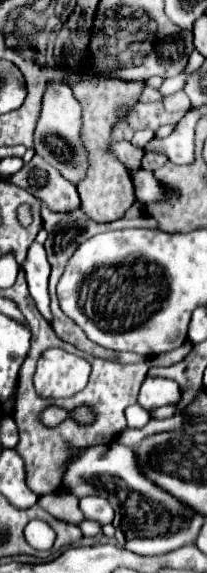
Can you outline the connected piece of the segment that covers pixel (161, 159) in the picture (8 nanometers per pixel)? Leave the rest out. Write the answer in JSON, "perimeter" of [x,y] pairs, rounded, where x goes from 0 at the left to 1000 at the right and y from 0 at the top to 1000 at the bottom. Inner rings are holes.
{"perimeter":[[[710,260],[700,271],[691,271],[691,277],[681,277],[681,295],[700,295],[700,298],[749,298],[749,295],[787,291],[807,281],[816,281],[816,277],[807,277],[797,267],[778,267],[778,264],[758,264],[758,260]]]}

